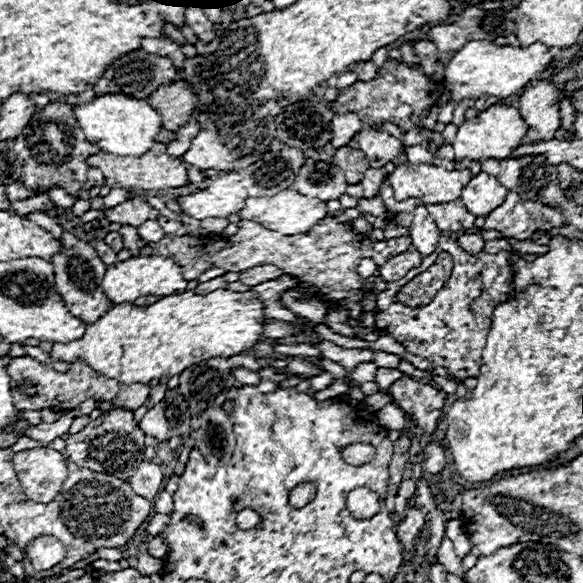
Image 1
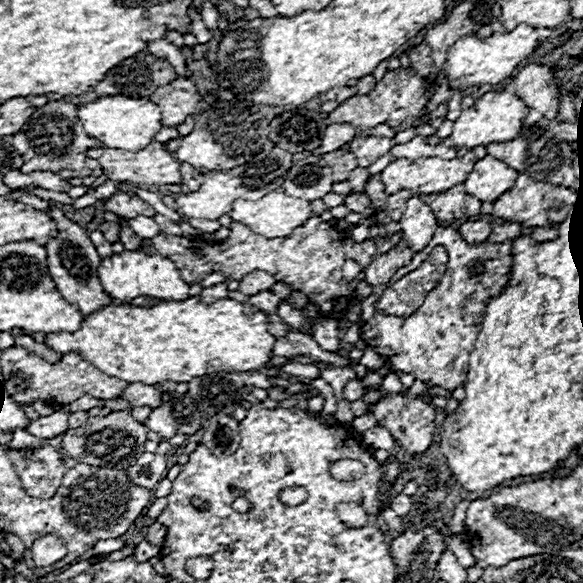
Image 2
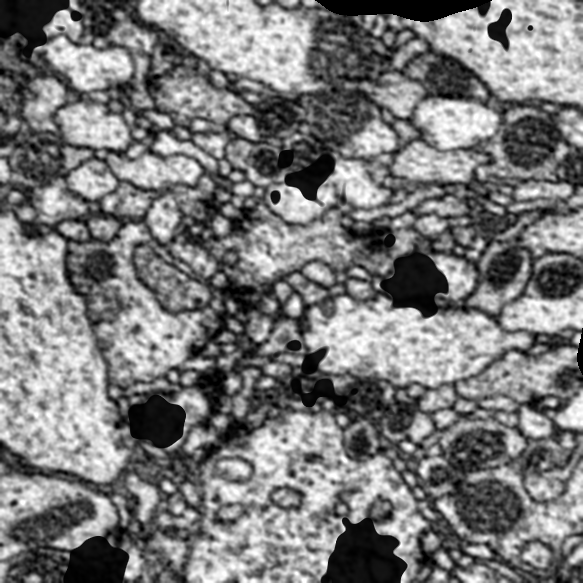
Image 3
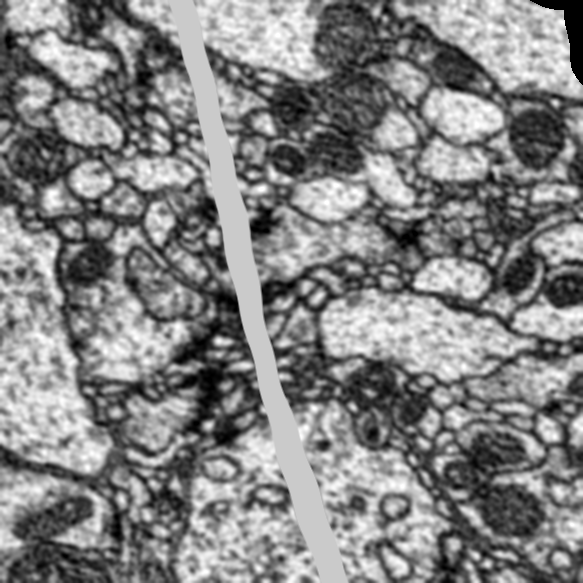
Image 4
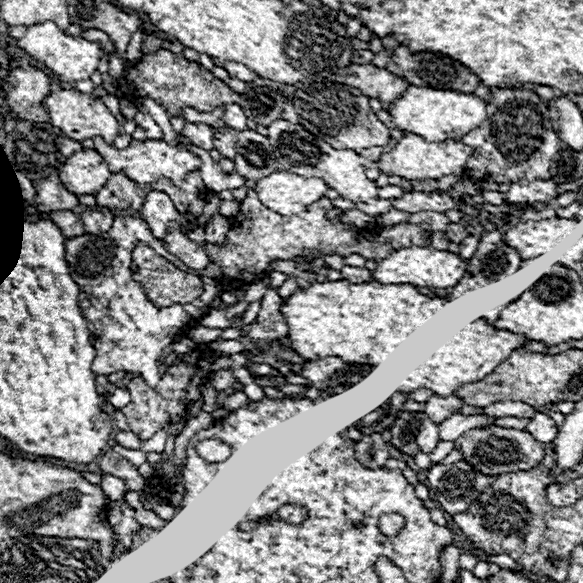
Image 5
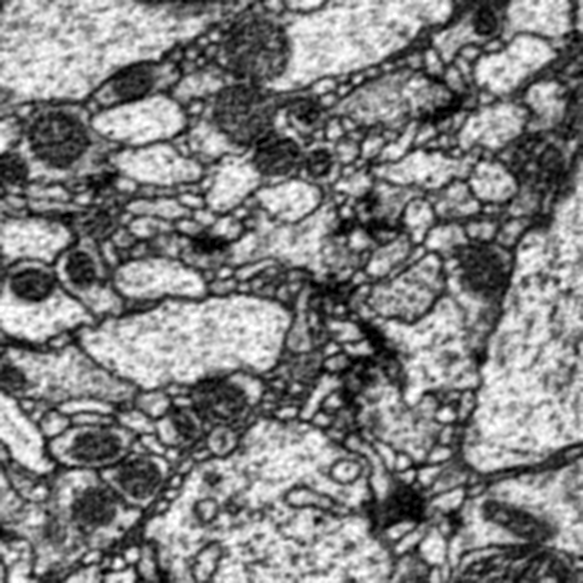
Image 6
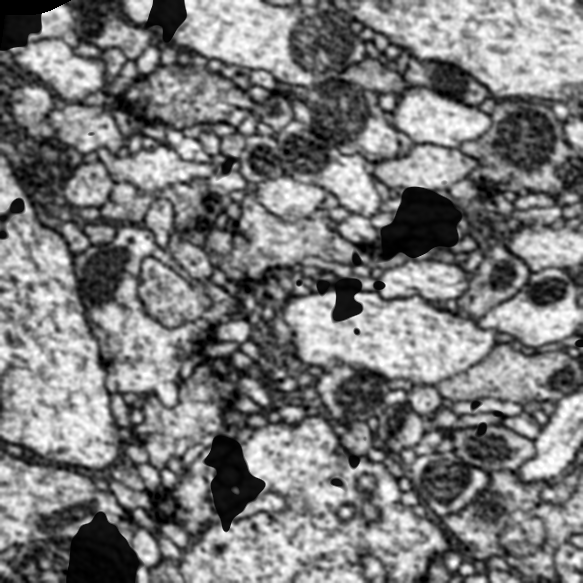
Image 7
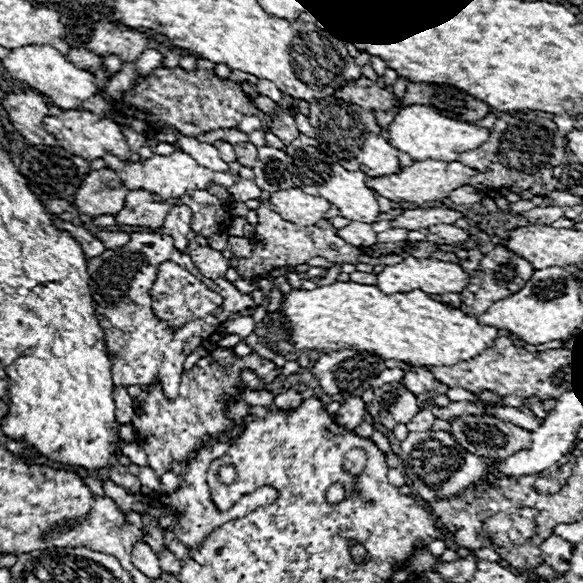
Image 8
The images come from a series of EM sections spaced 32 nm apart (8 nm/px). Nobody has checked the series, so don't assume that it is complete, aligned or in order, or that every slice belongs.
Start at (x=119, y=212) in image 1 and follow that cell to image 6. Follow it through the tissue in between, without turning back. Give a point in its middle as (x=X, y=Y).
(x=168, y=209)

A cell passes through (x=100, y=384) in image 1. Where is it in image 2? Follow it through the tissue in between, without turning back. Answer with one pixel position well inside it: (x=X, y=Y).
(x=26, y=377)

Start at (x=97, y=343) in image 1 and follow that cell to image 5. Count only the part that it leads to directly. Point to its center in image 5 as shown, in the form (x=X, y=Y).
(x=394, y=326)

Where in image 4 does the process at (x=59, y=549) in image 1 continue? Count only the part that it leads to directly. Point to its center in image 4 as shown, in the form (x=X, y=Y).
(x=559, y=559)

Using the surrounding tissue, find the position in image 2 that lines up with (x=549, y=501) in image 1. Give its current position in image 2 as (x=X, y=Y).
(x=563, y=513)

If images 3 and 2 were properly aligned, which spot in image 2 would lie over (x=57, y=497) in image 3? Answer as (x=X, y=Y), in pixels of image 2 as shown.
(x=526, y=501)

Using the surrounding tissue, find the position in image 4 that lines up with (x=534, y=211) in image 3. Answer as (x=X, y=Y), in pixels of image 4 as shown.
(x=550, y=216)

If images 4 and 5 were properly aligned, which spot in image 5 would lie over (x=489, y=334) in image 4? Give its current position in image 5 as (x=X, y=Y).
(x=482, y=337)

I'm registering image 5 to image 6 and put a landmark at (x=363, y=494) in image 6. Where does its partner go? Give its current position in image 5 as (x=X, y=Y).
(x=195, y=473)

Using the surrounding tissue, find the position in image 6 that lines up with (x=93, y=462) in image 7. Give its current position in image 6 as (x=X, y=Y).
(x=490, y=463)

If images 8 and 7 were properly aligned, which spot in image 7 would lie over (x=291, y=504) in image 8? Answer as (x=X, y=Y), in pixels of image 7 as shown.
(x=299, y=515)

